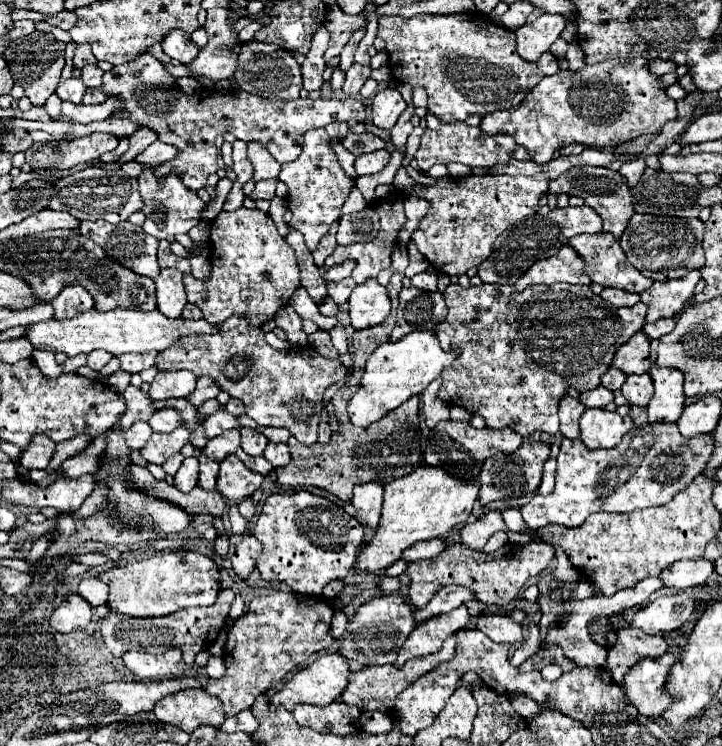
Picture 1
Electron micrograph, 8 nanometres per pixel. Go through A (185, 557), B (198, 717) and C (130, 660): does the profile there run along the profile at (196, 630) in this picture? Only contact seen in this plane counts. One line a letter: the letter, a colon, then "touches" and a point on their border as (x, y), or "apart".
A: touches (167, 614)
B: apart
C: touches (159, 653)

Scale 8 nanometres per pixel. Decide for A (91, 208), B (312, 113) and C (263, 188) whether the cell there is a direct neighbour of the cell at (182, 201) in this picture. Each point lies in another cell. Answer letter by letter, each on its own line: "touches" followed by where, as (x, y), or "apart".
A: touches (140, 194)
B: touches (176, 176)
C: apart

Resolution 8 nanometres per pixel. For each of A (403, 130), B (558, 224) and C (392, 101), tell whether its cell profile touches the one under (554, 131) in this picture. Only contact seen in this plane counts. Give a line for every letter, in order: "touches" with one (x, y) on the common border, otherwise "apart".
A: apart
B: apart
C: apart

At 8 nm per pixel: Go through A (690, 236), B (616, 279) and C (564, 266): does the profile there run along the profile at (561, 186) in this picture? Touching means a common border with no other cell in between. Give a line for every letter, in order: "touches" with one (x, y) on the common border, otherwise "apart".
A: touches (626, 225)
B: touches (611, 234)
C: apart

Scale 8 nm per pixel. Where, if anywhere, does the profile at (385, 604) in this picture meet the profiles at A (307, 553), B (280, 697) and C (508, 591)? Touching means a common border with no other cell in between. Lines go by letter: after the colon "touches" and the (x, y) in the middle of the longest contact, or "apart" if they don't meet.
A: apart
B: touches (342, 655)
C: touches (409, 603)

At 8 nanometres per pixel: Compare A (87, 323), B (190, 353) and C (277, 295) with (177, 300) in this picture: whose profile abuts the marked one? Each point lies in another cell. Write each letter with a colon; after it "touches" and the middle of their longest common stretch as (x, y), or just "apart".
A: touches (167, 316)
B: apart
C: touches (184, 289)

